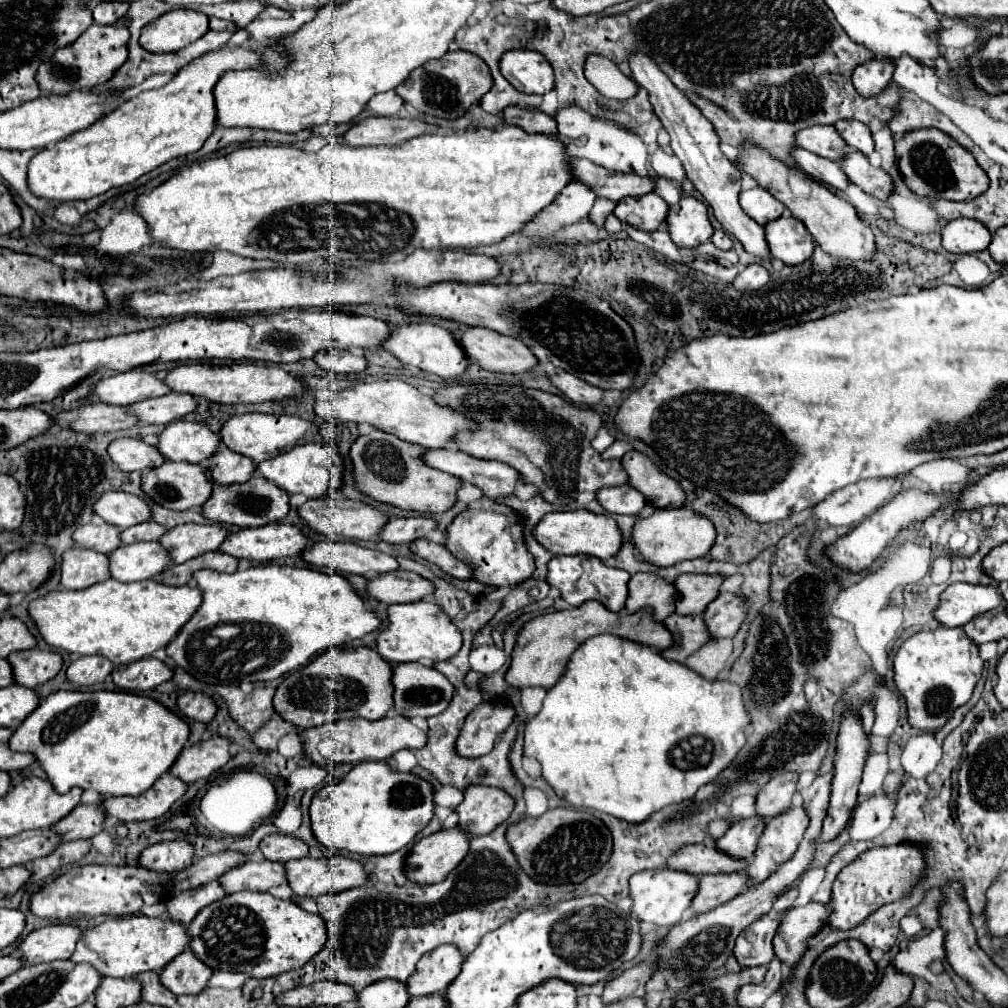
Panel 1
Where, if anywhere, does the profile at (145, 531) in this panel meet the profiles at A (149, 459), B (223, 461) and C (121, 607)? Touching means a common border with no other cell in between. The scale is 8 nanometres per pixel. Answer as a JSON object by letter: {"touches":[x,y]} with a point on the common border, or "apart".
{"A":"apart","B":"apart","C":"apart"}

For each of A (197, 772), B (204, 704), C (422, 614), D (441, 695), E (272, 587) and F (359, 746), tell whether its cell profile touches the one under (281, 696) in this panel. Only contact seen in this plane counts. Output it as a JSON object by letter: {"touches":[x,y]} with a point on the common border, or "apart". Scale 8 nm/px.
{"A":"apart","B":"apart","C":{"touches":[382,656]},"D":{"touches":[393,689]},"E":{"touches":[308,662]},"F":{"touches":[349,718]}}

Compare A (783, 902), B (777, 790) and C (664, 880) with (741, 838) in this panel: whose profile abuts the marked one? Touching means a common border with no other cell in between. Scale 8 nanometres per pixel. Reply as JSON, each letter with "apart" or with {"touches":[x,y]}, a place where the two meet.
{"A":"apart","B":{"touches":[762,816]},"C":"apart"}

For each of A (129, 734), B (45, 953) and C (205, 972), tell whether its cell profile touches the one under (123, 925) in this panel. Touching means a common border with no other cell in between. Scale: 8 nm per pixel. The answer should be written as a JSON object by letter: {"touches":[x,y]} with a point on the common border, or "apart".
{"A":"apart","B":{"touches":[77,943]},"C":{"touches":[173,959]}}

